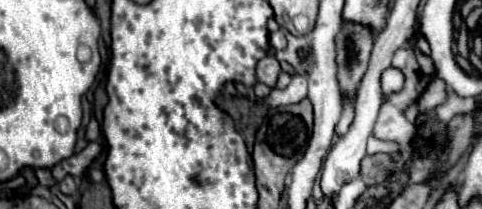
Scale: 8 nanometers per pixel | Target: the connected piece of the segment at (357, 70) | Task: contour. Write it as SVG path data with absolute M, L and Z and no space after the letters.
M346 21L342 23L342 29L336 37L338 83L342 95L352 103L368 69L374 39L376 37L370 37L370 29L362 29L362 25L346 25Z

